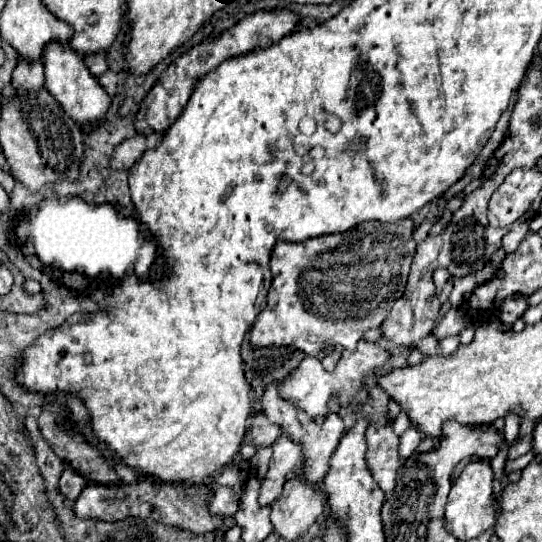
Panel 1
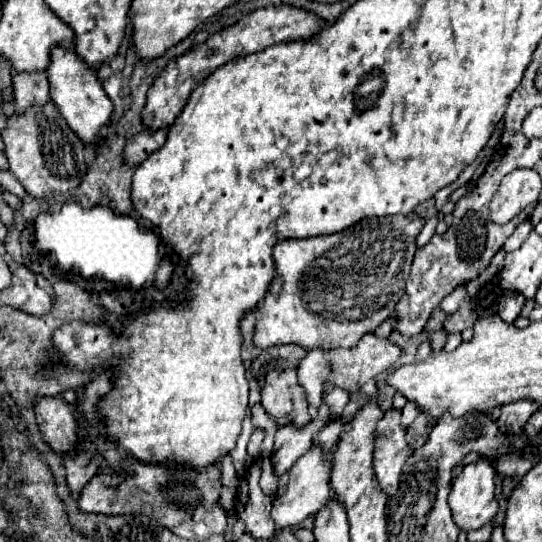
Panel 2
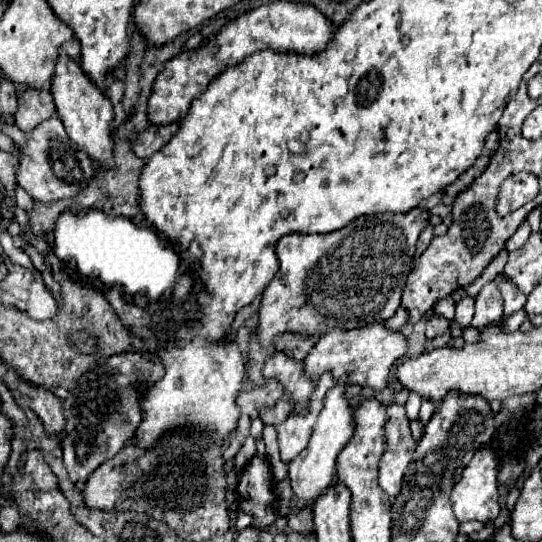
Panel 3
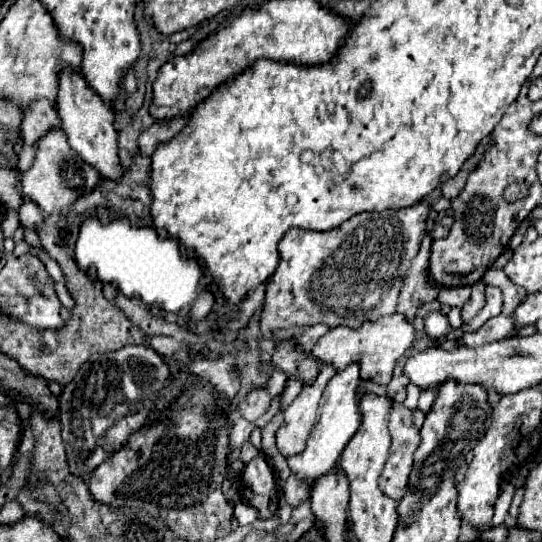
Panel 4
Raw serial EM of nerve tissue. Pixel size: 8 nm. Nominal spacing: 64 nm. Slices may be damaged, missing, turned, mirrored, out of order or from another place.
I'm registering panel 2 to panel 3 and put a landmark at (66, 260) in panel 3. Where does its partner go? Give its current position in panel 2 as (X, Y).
(66, 260)

